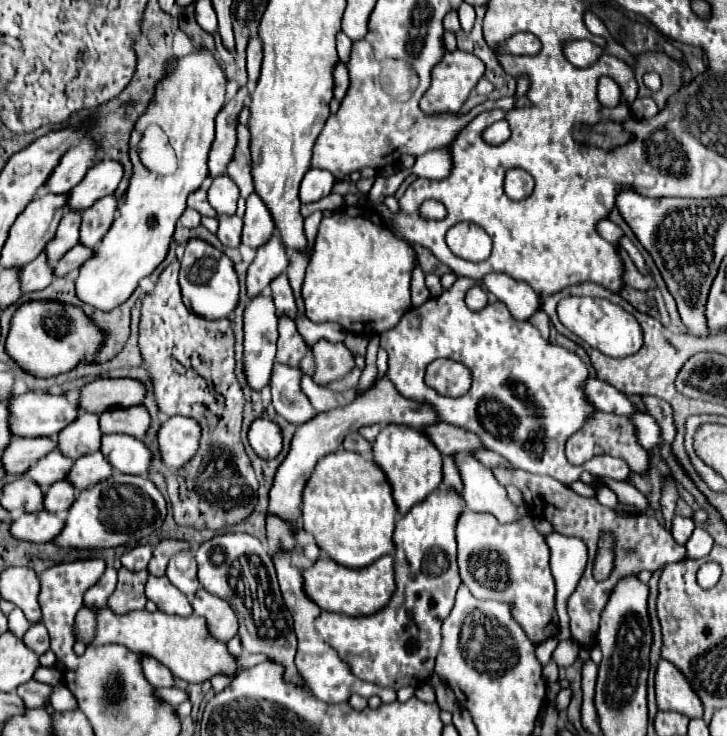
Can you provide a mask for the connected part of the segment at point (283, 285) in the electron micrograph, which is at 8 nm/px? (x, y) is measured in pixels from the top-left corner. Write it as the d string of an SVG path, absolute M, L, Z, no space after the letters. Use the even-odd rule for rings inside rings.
M282 273L280 277L276 277L270 287L268 287L270 295L274 297L274 305L276 305L276 315L288 315L288 317L296 317L296 303L294 303L294 295L292 295L292 287L288 283L288 275Z

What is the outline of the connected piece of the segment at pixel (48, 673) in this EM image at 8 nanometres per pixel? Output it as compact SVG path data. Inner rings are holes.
M40 666L35 671L33 678L39 682L54 685L59 682L62 682L63 675L62 673L56 671L54 668ZM56 672L57 672L57 678L56 678Z

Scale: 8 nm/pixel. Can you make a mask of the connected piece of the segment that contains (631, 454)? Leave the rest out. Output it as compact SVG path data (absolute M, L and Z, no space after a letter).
M598 411L596 417L592 415L584 429L576 431L568 441L566 441L565 453L568 461L572 465L582 465L596 455L612 455L612 457L620 457L624 461L628 461L628 467L634 473L646 473L650 467L650 455L644 447L640 447L638 437L636 437L636 427L632 425L632 421L628 417L620 417L614 413L602 413Z

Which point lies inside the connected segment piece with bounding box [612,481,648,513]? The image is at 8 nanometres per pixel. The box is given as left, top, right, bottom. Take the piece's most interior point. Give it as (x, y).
(626, 493)

